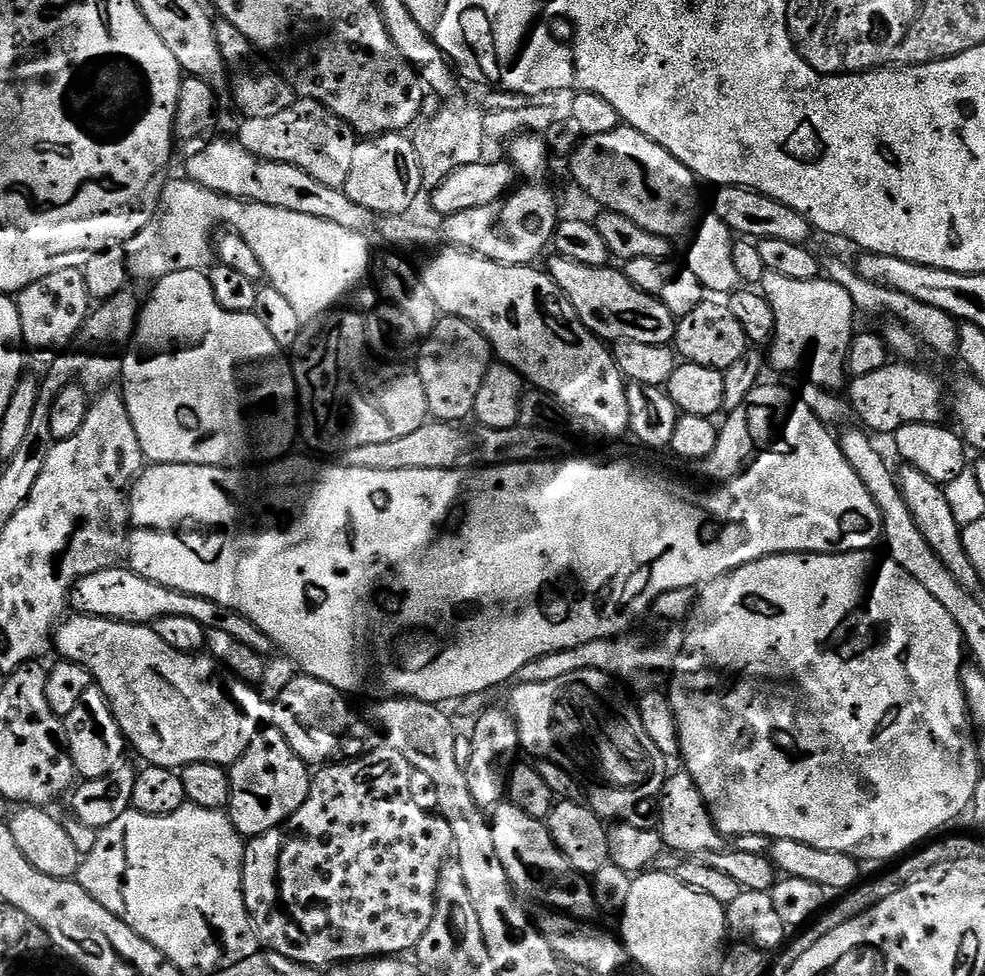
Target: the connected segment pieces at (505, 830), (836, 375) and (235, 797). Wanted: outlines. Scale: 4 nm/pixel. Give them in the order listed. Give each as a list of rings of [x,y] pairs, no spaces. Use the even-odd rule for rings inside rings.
[[[504,802],[491,813],[490,823],[498,858],[502,866],[506,866],[508,880],[521,897],[541,900],[549,909],[567,912],[577,918],[597,915],[591,883],[581,873],[575,872],[568,859],[560,853],[545,821],[530,818],[530,814],[522,814],[518,806]]]
[[[765,271],[760,283],[761,293],[770,302],[775,316],[775,334],[768,348],[768,364],[778,372],[792,372],[794,370],[808,369],[807,379],[816,385],[831,390],[838,390],[847,375],[847,362],[852,337],[856,333],[854,316],[856,309],[848,290],[844,289],[830,279],[816,277],[800,282],[796,279],[786,278],[776,272]]]
[[[261,727],[250,746],[246,746],[242,758],[235,760],[228,772],[230,798],[226,811],[232,825],[245,838],[261,836],[266,834],[266,830],[283,826],[298,810],[298,806],[306,802],[312,777],[309,765],[298,758],[294,750],[290,750],[290,742],[282,738],[277,728]]]

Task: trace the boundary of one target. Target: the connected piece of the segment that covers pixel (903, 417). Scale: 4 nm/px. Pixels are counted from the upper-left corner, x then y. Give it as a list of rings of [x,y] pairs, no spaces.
[[[889,362],[874,374],[862,374],[851,382],[852,389],[846,392],[851,411],[860,415],[859,423],[865,429],[895,434],[907,424],[939,424],[946,416],[946,384],[932,372],[915,368],[912,362]]]

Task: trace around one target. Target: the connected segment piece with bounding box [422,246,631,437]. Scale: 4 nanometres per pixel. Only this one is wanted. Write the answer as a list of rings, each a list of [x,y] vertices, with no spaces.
[[[444,246],[437,256],[432,256],[428,260],[428,265],[422,268],[422,275],[426,282],[426,290],[430,290],[430,295],[434,298],[434,306],[445,316],[453,316],[454,318],[462,318],[466,322],[470,322],[477,330],[486,337],[488,344],[493,350],[495,359],[499,363],[510,366],[533,389],[546,393],[558,401],[566,410],[570,410],[574,414],[578,414],[583,420],[590,424],[595,424],[601,433],[605,432],[608,436],[628,436],[631,429],[630,422],[630,402],[626,402],[626,394],[628,393],[624,375],[620,373],[620,368],[616,364],[616,357],[610,351],[609,345],[605,341],[597,338],[593,332],[578,318],[578,314],[574,310],[572,303],[562,294],[562,290],[552,281],[552,277],[547,271],[541,270],[536,266],[510,266],[509,264],[499,264],[493,260],[487,260],[475,252],[467,251],[463,248],[455,246]]]

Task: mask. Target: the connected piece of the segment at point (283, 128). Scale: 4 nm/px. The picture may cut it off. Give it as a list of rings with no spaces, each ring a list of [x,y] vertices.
[[[300,98],[282,110],[282,114],[274,114],[274,118],[245,119],[243,123],[238,142],[250,154],[274,163],[298,166],[310,178],[318,178],[322,186],[343,188],[346,178],[350,178],[358,137],[347,122],[326,106]]]

